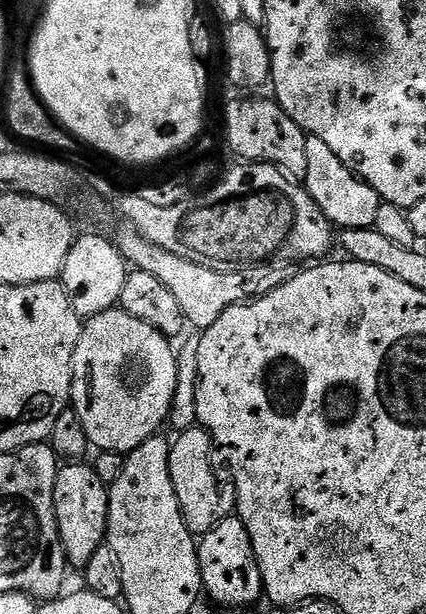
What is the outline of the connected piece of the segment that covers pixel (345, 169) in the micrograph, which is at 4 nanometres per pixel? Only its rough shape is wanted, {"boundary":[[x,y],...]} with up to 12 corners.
{"boundary":[[324,136],[305,142],[303,181],[334,222],[372,226],[377,186]]}

